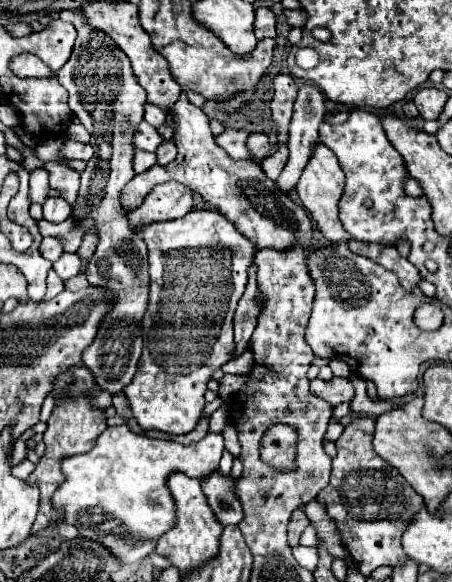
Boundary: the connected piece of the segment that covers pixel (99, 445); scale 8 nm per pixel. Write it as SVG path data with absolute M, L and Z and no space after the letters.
M126 424L108 426L98 436L98 442L92 448L92 452L62 458L62 472L66 476L66 482L54 492L52 506L60 514L64 514L64 522L76 526L84 538L104 544L124 564L132 564L132 562L146 558L150 552L154 552L158 536L162 536L164 532L168 532L174 526L174 520L176 520L174 510L176 508L174 508L172 494L168 492L168 486L166 486L168 474L172 470L178 470L192 478L204 478L218 468L222 450L224 450L222 434L206 434L198 444L182 446L178 442L140 436L140 434L132 432Z

